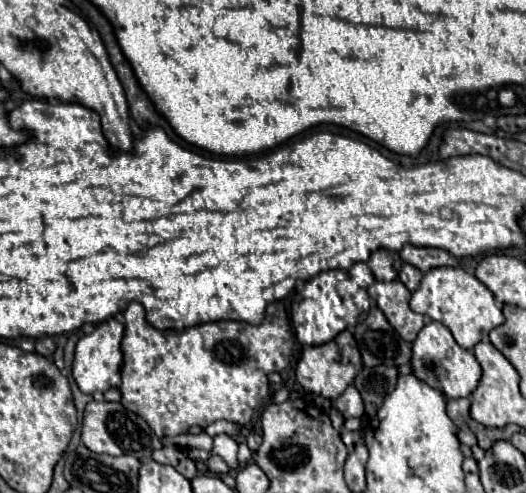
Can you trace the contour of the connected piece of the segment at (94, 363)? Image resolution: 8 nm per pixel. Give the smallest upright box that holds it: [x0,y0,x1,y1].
[73,318,125,394]

